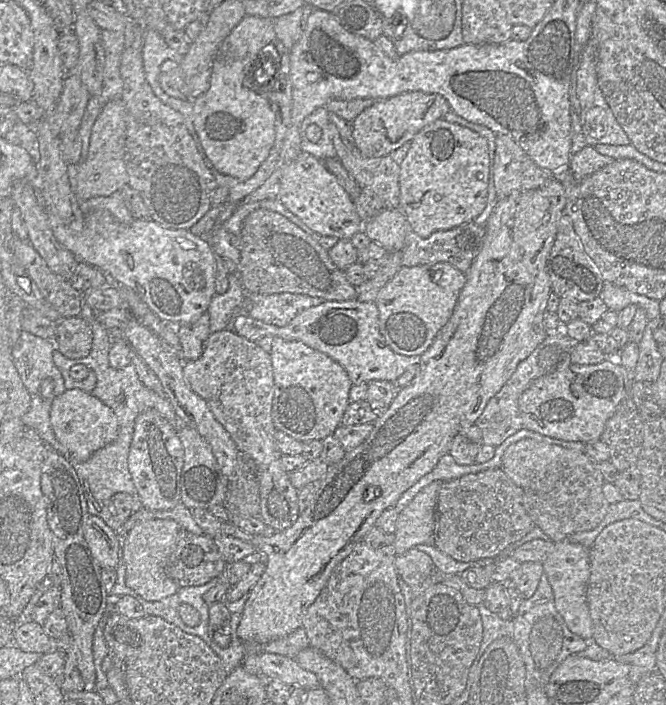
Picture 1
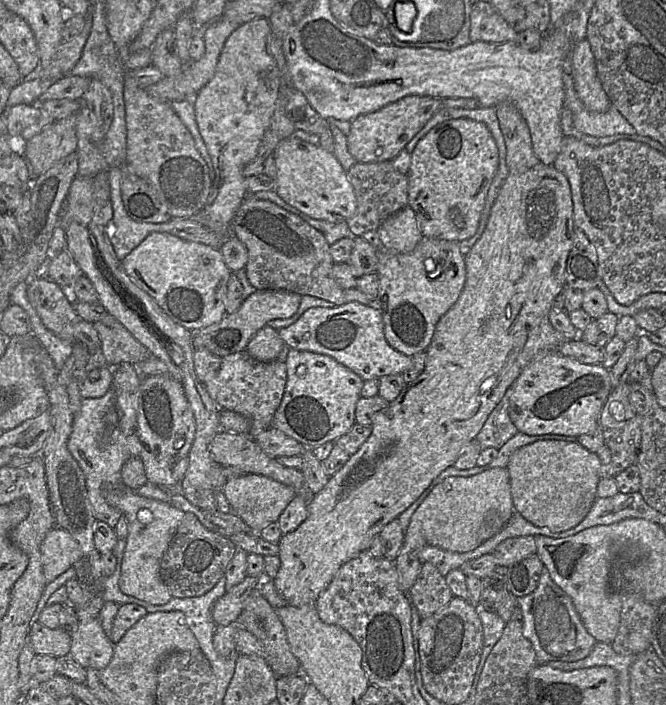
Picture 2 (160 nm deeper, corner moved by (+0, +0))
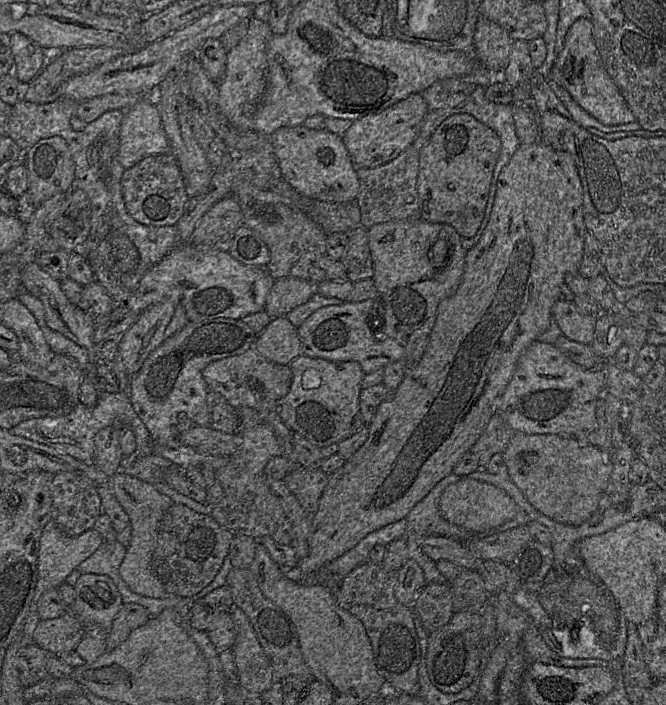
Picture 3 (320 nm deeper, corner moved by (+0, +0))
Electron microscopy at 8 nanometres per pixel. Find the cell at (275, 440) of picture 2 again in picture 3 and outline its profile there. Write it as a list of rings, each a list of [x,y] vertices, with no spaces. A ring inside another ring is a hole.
[[[265,423],[239,430],[239,434],[240,446],[228,457],[227,464],[215,472],[216,480],[220,482],[224,494],[218,503],[209,505],[210,517],[234,534],[242,534],[258,540],[264,536],[272,536],[286,519],[278,497],[266,483],[265,474],[268,461],[273,457],[282,456],[282,449],[272,427]]]

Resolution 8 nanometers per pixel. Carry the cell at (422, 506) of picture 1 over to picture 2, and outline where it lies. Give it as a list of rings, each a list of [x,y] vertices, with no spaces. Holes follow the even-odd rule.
[[[489,468],[469,476],[450,476],[438,483],[411,516],[403,546],[394,561],[400,590],[408,595],[422,563],[419,552],[427,545],[452,552],[467,552],[500,532],[514,511],[507,468]]]

